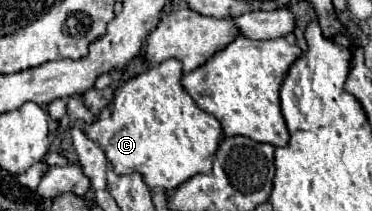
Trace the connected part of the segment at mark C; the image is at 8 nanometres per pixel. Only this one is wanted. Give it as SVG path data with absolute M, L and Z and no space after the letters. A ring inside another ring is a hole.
M168 59L160 65L152 65L146 73L136 75L130 81L122 83L116 89L112 103L100 113L100 119L88 125L86 135L102 147L102 151L106 153L118 175L138 171L144 175L144 181L150 189L160 187L166 191L178 189L184 181L188 181L198 173L210 173L214 153L224 137L218 119L198 109L194 99L182 87L182 65L176 59Z

